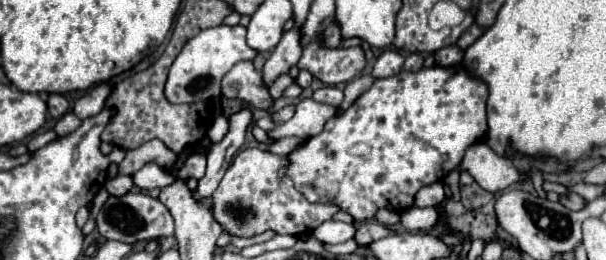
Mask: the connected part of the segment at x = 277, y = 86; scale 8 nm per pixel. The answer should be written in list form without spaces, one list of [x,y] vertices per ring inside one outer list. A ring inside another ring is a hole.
[[[283,74],[281,78],[277,78],[277,80],[273,82],[273,86],[269,88],[271,100],[279,100],[279,98],[281,98],[281,94],[285,92],[285,88],[287,88],[289,84],[293,84],[293,78],[291,78],[289,74]]]

